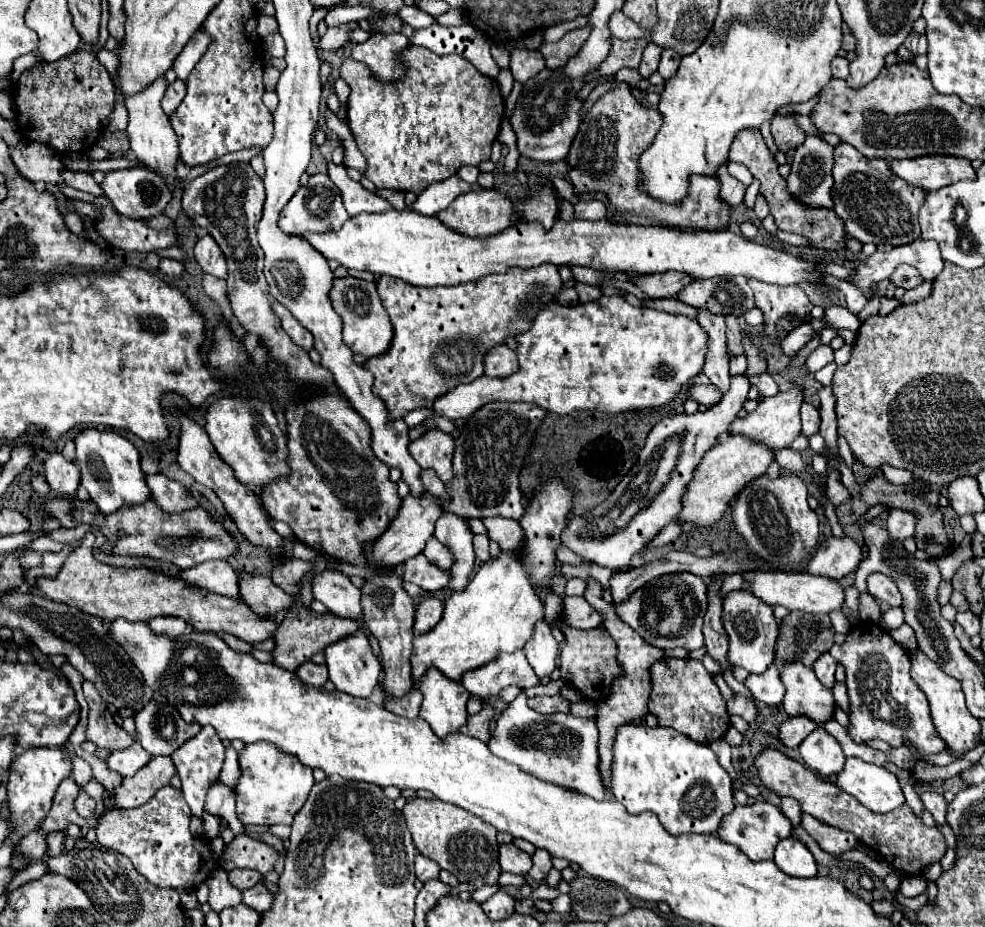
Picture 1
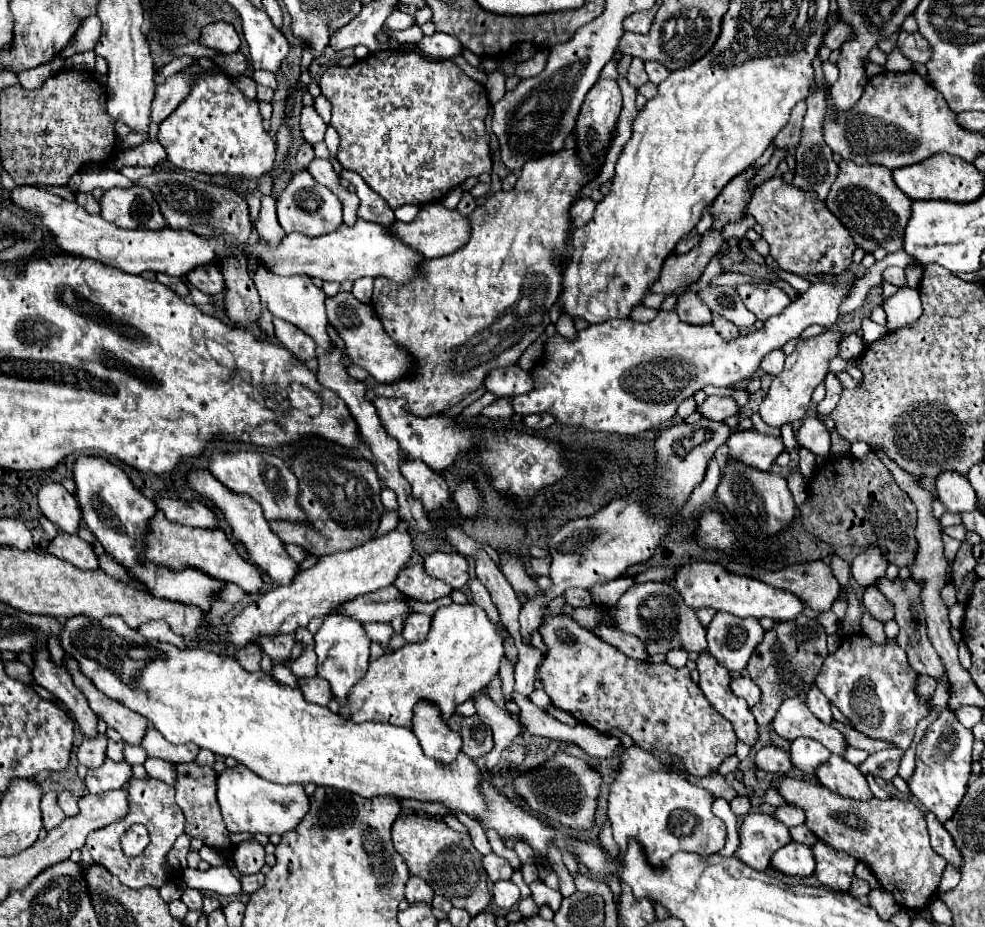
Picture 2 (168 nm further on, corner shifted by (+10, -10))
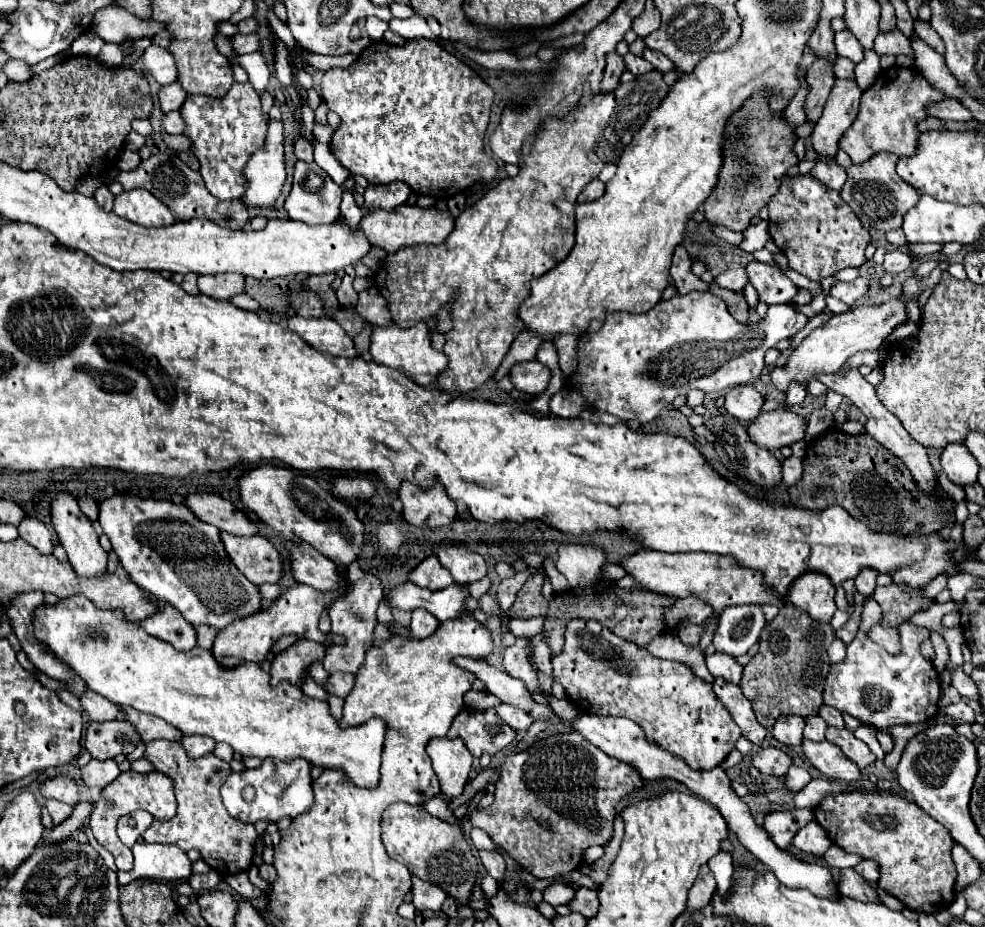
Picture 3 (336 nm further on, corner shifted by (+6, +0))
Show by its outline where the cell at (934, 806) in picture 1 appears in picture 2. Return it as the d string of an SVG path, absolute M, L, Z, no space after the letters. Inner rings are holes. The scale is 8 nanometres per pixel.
M926 813L926 823L928 823L928 831L930 831L932 849L934 849L938 855L942 855L952 867L960 869L960 867L962 867L962 857L960 857L958 849L954 847L952 835L944 829L944 825L942 825L932 813Z

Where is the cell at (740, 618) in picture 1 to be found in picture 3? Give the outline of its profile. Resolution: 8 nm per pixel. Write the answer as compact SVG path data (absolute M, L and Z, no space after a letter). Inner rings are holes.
M758 605L728 607L720 613L712 645L720 653L740 657L758 641L764 625L766 619L762 607Z

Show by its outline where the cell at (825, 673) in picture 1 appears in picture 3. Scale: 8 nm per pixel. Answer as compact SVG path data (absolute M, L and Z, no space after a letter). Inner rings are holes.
M822 705L818 715L828 723L828 725L834 725L834 727L844 727L844 721L842 721L842 713L836 709L836 707L830 707L830 705Z

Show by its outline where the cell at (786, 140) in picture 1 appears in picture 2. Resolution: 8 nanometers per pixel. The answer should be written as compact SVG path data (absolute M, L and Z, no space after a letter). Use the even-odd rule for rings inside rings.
M800 101L794 109L792 109L792 117L788 121L788 125L780 131L780 135L776 135L774 143L778 149L794 149L800 143L800 131L802 131L802 117L806 111L806 101Z

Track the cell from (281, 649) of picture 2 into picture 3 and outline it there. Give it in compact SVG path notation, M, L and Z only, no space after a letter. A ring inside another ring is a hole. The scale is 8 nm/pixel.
M298 639L294 645L280 651L272 659L272 669L270 669L272 685L278 685L284 679L298 685L302 679L302 673L308 669L308 665L314 661L322 661L324 651L326 651L326 647L320 643L314 643L308 639Z

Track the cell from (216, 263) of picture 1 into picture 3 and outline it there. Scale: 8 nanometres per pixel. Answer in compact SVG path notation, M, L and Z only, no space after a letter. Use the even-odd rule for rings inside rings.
M218 273L218 275L200 275L198 277L200 293L212 299L230 299L236 293L244 291L244 277L238 273Z

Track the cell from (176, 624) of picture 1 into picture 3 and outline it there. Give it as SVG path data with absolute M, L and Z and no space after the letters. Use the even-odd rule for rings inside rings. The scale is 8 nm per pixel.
M156 601L160 611L152 617L146 617L140 621L140 627L144 627L150 635L160 637L162 641L168 641L176 649L192 649L196 647L196 635L194 627L168 603Z

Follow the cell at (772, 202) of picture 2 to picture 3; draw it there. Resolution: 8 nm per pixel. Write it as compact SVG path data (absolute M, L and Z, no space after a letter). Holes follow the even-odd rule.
M802 175L802 187L796 187L790 177L784 177L780 183L778 193L768 203L770 211L770 237L780 247L780 251L788 257L788 263L794 271L806 275L812 281L820 281L824 277L834 275L840 269L846 267L860 267L864 259L864 249L870 243L870 233L860 225L858 217L840 201L838 191L824 187L820 181L816 181L810 175Z

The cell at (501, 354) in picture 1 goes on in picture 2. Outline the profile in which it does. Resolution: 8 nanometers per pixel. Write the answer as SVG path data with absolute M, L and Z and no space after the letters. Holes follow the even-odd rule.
M518 365L500 367L486 377L486 387L498 397L522 395L532 391L532 375L528 371L522 371Z

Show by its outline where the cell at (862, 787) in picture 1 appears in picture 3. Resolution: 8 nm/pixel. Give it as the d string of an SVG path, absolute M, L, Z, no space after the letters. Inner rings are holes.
M802 741L802 749L808 757L808 761L824 773L828 779L838 779L846 783L856 783L860 781L860 767L842 755L840 747L822 741L822 743L812 743L812 741Z

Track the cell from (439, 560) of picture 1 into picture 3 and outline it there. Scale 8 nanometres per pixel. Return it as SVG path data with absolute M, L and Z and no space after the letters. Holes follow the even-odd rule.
M450 547L450 549L442 549L438 553L438 559L444 567L448 567L448 571L452 573L456 583L460 583L460 581L474 583L474 581L486 577L486 561L482 555L478 555L474 551Z

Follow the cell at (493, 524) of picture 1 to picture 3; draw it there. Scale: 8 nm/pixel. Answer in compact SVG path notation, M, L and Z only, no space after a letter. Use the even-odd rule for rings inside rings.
M570 619L564 637L566 643L562 653L552 657L552 677L566 689L568 699L578 709L592 715L616 715L632 719L642 727L650 743L678 755L686 765L692 765L692 769L712 769L720 765L734 749L738 737L742 735L740 727L734 723L722 701L712 693L712 685L694 675L694 671L684 663L654 657L642 647L616 637L610 633L610 629L592 619Z

